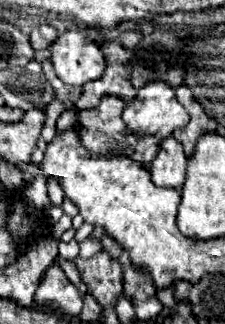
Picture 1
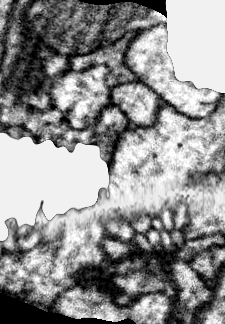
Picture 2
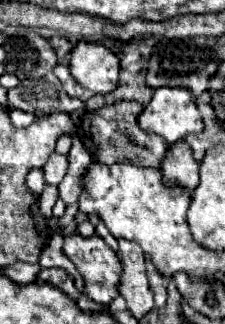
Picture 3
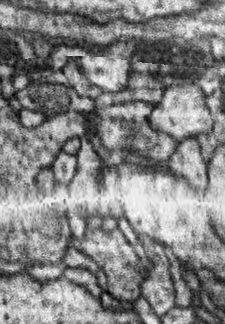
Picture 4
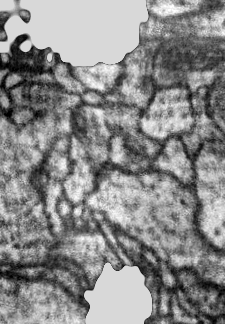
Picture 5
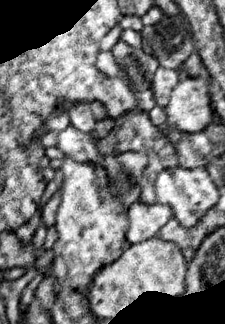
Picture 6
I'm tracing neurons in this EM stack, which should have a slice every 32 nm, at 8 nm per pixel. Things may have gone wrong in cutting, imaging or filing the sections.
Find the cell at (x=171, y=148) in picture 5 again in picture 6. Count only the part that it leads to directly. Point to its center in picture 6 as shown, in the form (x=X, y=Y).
(x=144, y=223)

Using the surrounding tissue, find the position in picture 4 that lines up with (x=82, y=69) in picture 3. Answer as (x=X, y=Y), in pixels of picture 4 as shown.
(x=90, y=68)

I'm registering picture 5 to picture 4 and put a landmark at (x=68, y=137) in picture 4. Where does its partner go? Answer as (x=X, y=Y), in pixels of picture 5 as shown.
(x=57, y=133)

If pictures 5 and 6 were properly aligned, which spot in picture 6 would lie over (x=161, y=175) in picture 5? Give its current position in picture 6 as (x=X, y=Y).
(x=125, y=216)

